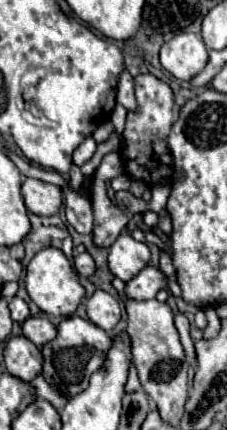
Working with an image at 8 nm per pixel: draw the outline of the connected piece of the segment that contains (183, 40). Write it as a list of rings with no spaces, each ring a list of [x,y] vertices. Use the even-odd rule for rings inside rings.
[[[176,34],[160,48],[160,64],[178,80],[190,80],[208,62],[206,46],[200,34]]]

